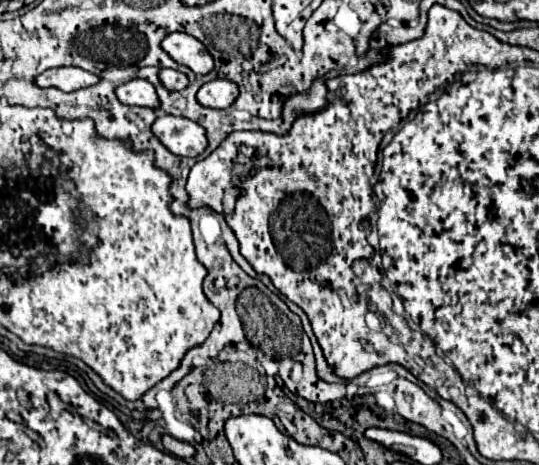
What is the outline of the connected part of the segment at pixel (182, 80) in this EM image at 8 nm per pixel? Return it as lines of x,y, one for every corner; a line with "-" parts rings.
160,69
160,79
170,91
182,91
188,87
188,77
176,69

